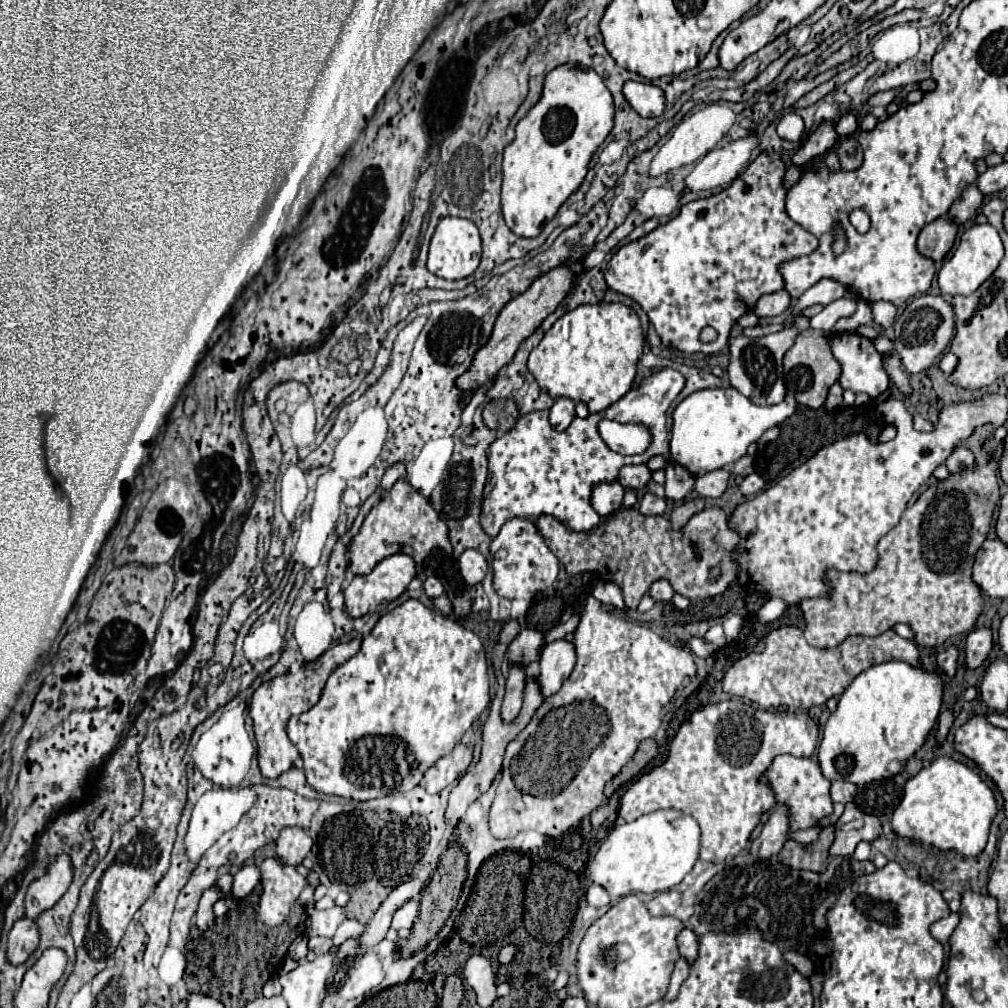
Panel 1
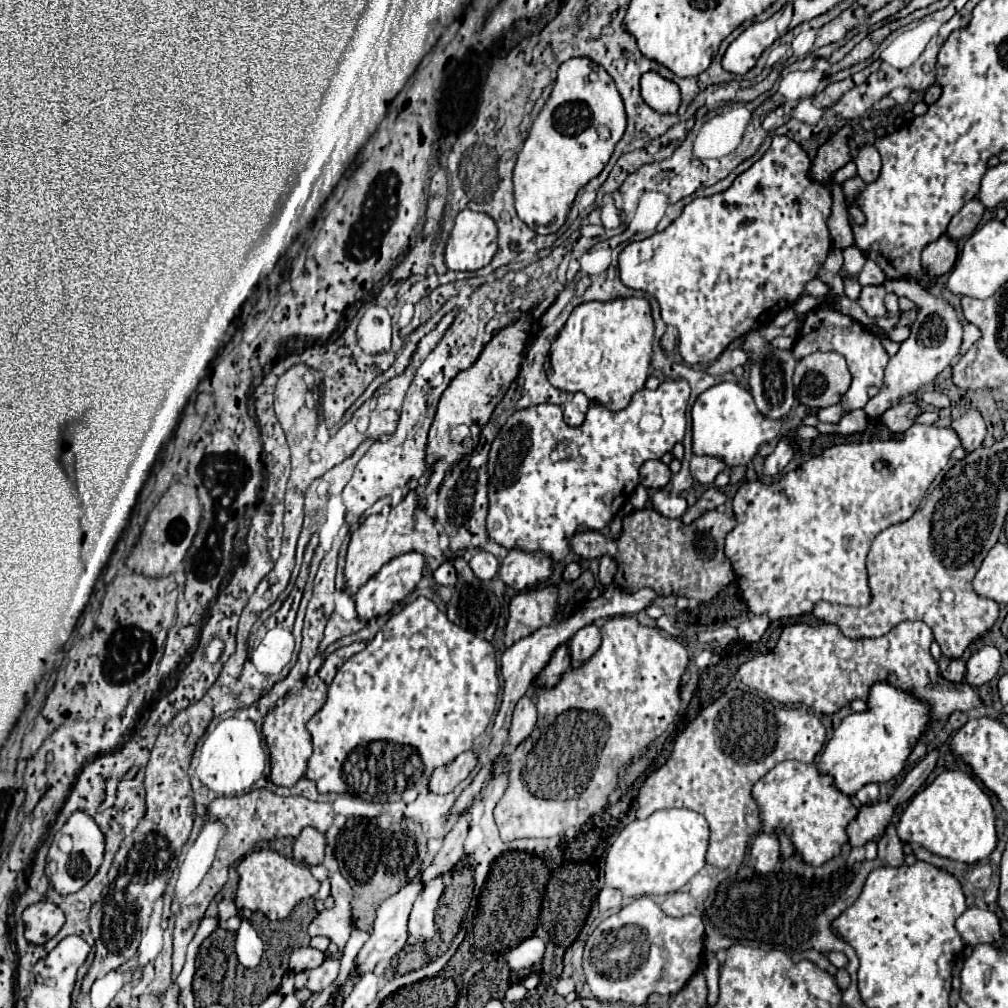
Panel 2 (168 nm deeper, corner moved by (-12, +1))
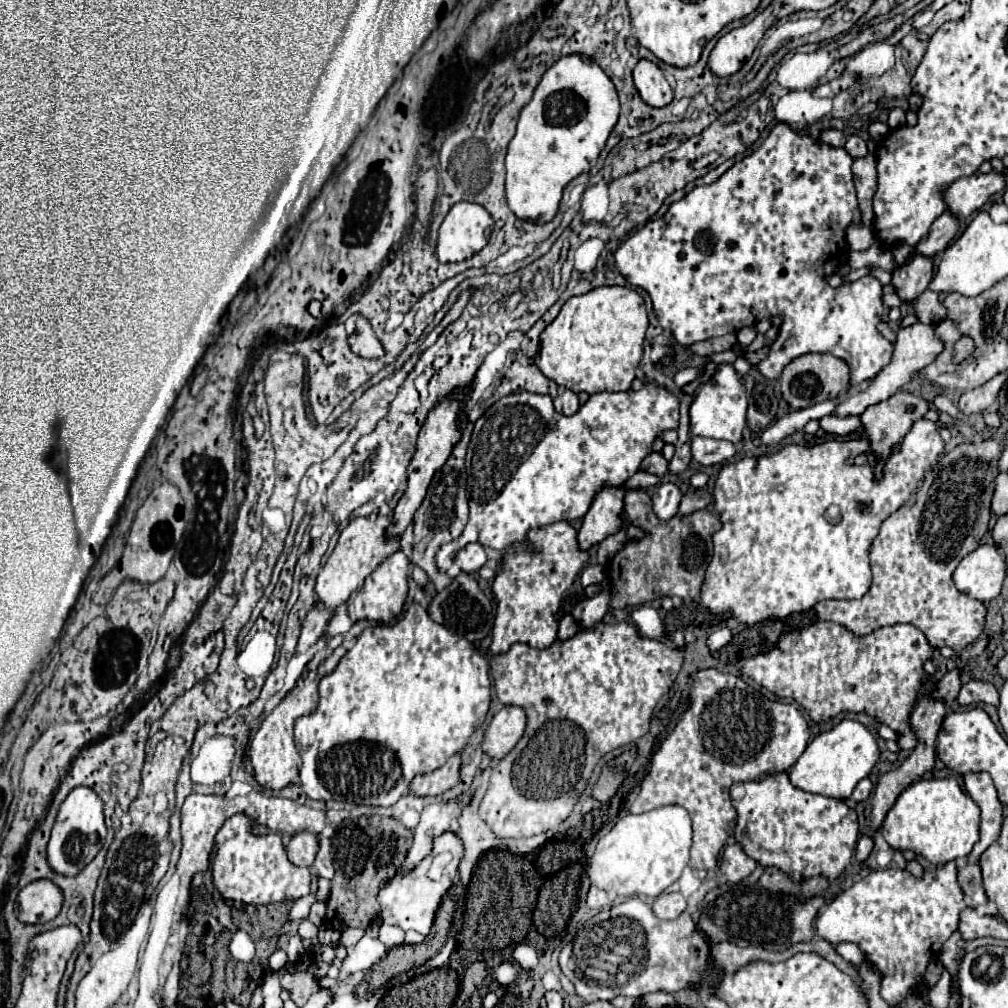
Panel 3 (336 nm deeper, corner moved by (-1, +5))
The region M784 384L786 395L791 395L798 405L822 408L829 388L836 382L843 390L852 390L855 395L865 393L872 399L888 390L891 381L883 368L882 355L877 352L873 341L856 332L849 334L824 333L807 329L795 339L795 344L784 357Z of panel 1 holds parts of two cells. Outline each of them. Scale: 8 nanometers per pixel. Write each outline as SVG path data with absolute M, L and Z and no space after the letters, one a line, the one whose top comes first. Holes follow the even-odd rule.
M807 329L795 339L795 344L787 350L784 357L784 384L786 395L791 395L798 405L808 408L822 408L829 388L839 381L841 365L829 347L830 333Z
M857 331L849 334L831 334L829 347L831 347L831 353L833 353L835 360L841 365L841 375L838 382L843 390L852 390L855 395L865 393L874 399L890 388L891 381L883 368L882 355L877 352L872 340L863 338L857 334Z

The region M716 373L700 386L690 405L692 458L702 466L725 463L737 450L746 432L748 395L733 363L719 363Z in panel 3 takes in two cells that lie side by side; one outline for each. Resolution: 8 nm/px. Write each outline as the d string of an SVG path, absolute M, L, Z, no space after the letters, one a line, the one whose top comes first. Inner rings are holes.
M719 363L716 373L700 386L690 405L691 436L722 439L740 445L746 432L748 395L744 382L738 376L733 363Z
M691 436L692 458L702 466L725 463L733 457L739 445L722 439Z

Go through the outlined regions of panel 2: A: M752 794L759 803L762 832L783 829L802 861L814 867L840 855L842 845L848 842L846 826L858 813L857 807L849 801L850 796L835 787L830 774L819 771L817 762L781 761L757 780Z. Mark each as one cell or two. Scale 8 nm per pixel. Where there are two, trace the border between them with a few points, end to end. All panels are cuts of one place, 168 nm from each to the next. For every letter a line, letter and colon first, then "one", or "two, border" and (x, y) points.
A: one

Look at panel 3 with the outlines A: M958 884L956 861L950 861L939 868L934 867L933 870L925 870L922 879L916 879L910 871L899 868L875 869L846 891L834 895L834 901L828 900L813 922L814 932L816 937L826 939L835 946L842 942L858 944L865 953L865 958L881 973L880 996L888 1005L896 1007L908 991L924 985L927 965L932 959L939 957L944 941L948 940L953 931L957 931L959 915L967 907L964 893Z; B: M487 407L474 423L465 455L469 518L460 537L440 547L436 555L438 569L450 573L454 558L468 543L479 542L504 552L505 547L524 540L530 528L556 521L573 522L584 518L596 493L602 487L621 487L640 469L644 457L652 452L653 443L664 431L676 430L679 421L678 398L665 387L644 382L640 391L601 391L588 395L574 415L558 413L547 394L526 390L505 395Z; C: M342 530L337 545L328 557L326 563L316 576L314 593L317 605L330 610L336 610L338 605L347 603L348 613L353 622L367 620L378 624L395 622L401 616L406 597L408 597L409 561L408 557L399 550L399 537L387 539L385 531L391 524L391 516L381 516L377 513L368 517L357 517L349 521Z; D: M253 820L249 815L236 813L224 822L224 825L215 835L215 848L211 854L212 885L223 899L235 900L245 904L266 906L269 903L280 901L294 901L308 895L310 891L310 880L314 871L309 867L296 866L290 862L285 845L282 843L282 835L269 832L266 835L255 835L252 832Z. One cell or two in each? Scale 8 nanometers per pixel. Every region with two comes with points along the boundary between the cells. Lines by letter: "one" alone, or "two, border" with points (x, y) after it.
A: one
B: one
C: two, border (399, 550), (390, 554), (363, 581), (348, 599), (348, 602)
D: one

